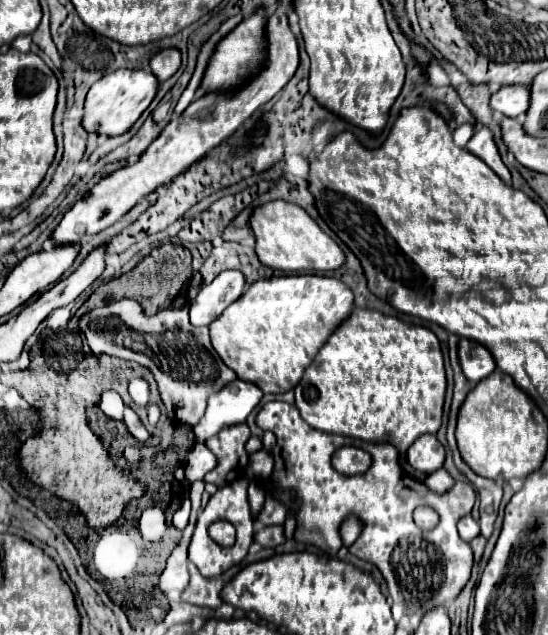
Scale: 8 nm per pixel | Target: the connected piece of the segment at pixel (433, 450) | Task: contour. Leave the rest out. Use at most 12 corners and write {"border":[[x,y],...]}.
{"border":[[433,434],[417,438],[407,460],[423,474],[443,468],[445,448]]}

